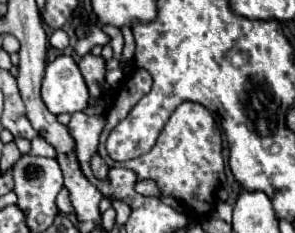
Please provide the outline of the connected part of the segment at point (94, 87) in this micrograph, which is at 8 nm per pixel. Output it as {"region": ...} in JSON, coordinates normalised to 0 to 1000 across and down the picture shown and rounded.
{"region":[[[295,227],[261,279],[275,296],[275,322],[295,356],[308,416],[315,425],[342,416],[342,382],[349,382],[349,356],[356,356],[356,262],[349,262],[349,245]]]}

